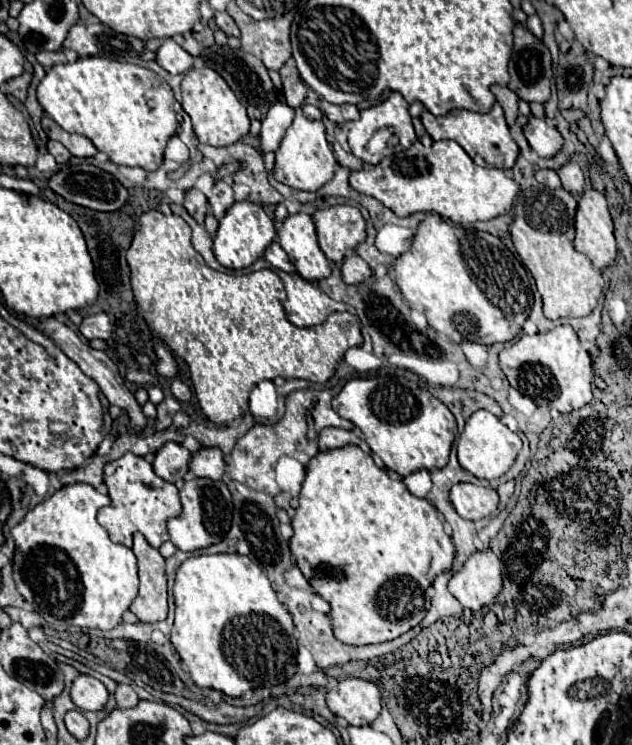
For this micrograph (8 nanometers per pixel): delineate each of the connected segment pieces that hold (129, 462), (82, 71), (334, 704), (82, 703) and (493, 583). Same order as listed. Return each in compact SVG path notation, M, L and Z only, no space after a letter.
M125 453L121 459L111 461L105 465L105 477L103 477L111 505L99 511L99 523L105 527L109 537L115 543L121 543L125 547L131 547L133 533L141 531L151 547L161 547L169 539L167 533L167 521L171 517L181 515L181 501L179 491L173 483L161 479L155 475L151 463L147 463L143 457L135 453Z
M99 55L77 59L75 63L55 65L47 69L43 81L37 87L37 99L45 113L51 115L65 131L85 135L93 145L103 151L115 165L141 167L145 171L157 171L163 163L163 151L167 141L177 131L177 119L173 111L173 91L165 79L157 73L125 61L115 61Z
M343 679L327 693L327 707L351 725L371 725L381 711L381 693L371 681Z
M79 675L71 687L71 699L81 711L101 711L107 705L109 691L99 679L91 675Z
M477 551L449 581L453 597L471 611L491 605L501 591L501 561L489 551Z

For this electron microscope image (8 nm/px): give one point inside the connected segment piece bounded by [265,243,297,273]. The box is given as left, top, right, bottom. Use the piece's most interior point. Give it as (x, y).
(275, 255)

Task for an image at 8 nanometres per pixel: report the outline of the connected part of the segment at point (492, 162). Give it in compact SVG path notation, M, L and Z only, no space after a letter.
M499 103L493 105L493 109L485 115L481 113L473 113L473 111L465 111L465 109L453 109L449 115L445 117L435 117L429 111L421 113L421 121L427 129L427 133L431 135L433 141L441 141L441 139L453 139L457 141L477 165L483 167L499 167L499 169L511 169L515 165L515 159L519 155L519 147L513 141L509 127L505 123L503 117L503 109Z

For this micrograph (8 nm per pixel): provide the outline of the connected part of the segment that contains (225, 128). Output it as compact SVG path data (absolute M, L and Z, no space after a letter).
M209 67L189 69L185 73L181 81L181 105L193 121L197 139L205 145L225 147L243 139L249 133L249 117L245 107L239 103L239 99L235 97L231 87L225 83L225 79Z

